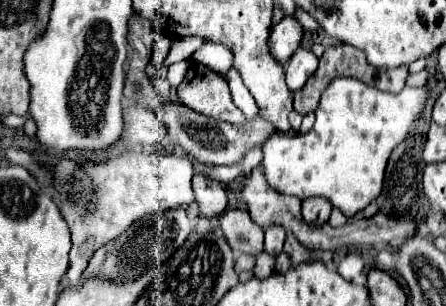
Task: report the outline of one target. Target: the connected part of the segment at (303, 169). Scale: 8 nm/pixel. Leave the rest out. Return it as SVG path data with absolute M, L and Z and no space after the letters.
M338 77L324 89L318 109L316 109L316 123L308 133L286 133L278 135L274 133L262 147L264 159L264 175L266 181L284 195L296 195L300 199L306 197L326 197L332 201L334 207L342 209L346 217L352 217L356 211L364 209L368 203L372 203L384 185L384 169L388 163L388 157L396 145L400 145L408 133L410 127L422 117L424 105L430 97L430 87L404 87L400 93L384 93L380 89L374 89L370 85L364 85L362 81L356 81L356 77Z

